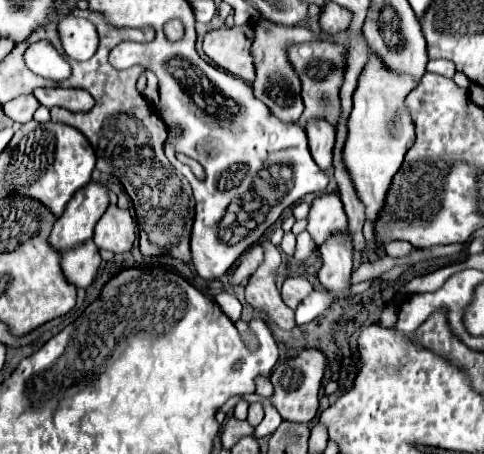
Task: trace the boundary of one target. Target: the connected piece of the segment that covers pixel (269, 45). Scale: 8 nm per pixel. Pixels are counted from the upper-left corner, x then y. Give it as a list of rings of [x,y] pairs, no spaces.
[[[258,21],[256,23],[256,37],[252,45],[252,55],[256,61],[256,81],[254,81],[254,95],[268,105],[270,113],[280,117],[284,123],[294,123],[298,121],[300,113],[304,111],[302,99],[300,99],[300,81],[296,73],[290,71],[288,57],[284,53],[284,45],[294,45],[294,43],[306,43],[306,41],[320,41],[320,35],[316,35],[308,27],[280,27],[272,25],[270,21]]]

